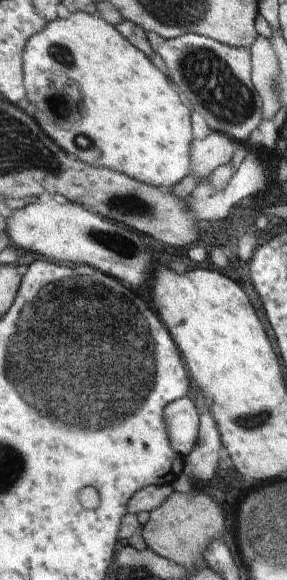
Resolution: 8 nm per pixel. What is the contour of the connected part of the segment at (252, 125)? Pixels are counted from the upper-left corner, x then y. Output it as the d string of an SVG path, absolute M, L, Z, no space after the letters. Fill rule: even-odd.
M148 31L148 39L167 62L173 83L194 112L203 114L214 131L252 145L251 139L265 118L263 96L259 94L253 79L251 49L227 46L197 33L166 39L163 35Z

